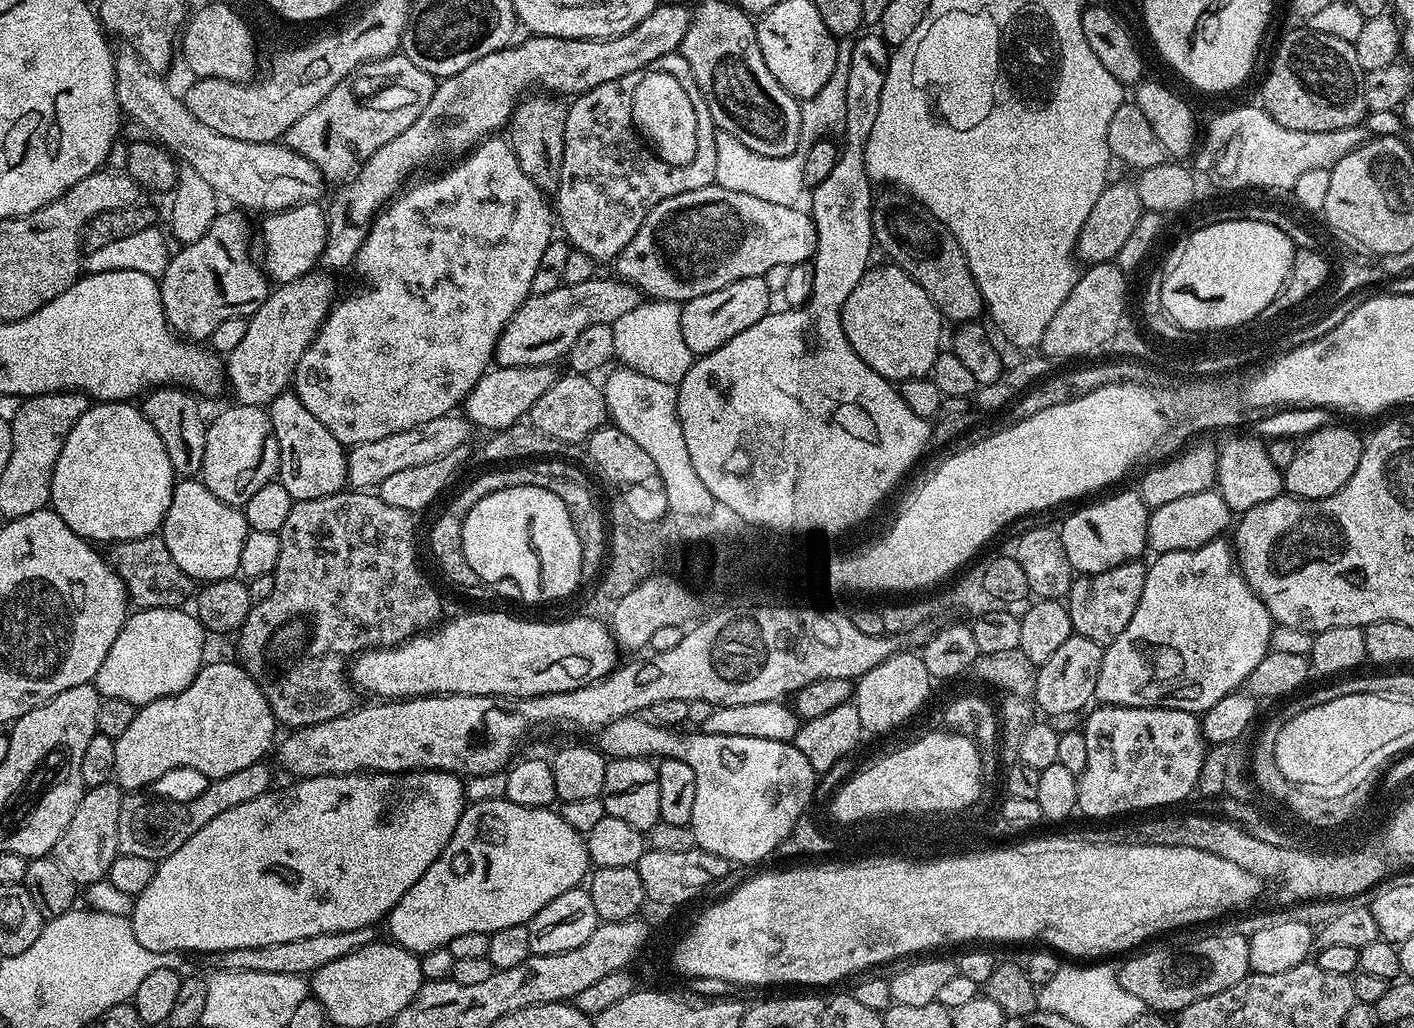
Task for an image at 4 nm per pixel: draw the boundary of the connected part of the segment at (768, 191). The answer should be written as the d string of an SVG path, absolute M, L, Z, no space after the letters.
M717 131L714 142L714 181L726 190L738 190L738 194L750 194L754 198L762 198L765 202L774 202L778 206L793 206L797 203L796 186L803 170L803 155L797 154L786 158L766 158L762 154L754 154L734 134Z

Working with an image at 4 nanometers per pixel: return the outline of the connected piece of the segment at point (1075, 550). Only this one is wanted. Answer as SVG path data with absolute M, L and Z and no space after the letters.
M1132 490L1116 492L1097 504L1088 504L1070 513L1064 525L1059 525L1058 531L1073 573L1085 576L1102 574L1102 570L1110 570L1114 566L1122 566L1127 560L1143 557L1143 552L1148 548L1149 511L1139 491Z

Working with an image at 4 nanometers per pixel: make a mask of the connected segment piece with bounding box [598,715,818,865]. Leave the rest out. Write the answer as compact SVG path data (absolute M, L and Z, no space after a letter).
M639 715L615 720L599 729L598 747L605 756L639 756L648 740L651 755L666 760L686 762L694 770L694 814L690 825L696 847L710 854L718 854L733 865L756 864L775 853L790 834L798 816L809 811L813 803L818 774L802 758L792 742L770 742L766 738L730 738L726 734L710 734L703 730L673 730L653 724L651 719Z

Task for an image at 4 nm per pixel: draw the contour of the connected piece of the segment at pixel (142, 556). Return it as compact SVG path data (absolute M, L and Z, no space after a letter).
M163 535L143 536L137 540L121 540L111 545L112 569L122 578L128 591L128 599L137 609L178 608L194 592L194 581L170 558Z

